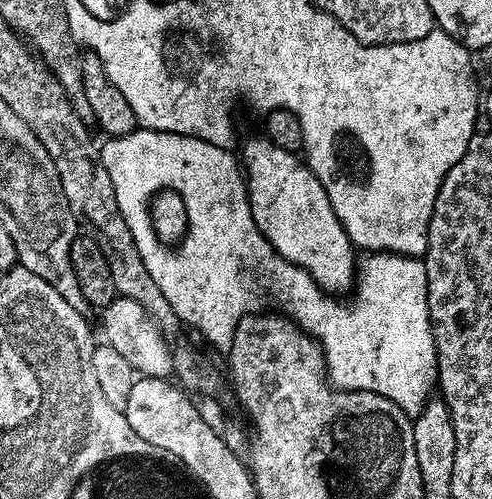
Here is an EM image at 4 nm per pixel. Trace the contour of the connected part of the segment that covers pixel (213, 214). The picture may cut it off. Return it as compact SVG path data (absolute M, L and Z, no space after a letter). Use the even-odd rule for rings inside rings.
M136 129L128 135L109 137L104 141L106 143L104 144L102 142L99 147L101 160L103 161L103 169L107 169L107 173L111 173L111 185L115 185L115 201L119 205L119 213L123 213L123 221L127 221L127 229L131 229L131 237L135 237L135 245L139 249L139 257L143 257L143 265L147 265L147 273L151 273L151 281L155 281L155 285L159 285L159 290L163 292L163 297L167 297L168 303L171 304L171 309L175 309L175 313L180 317L182 324L186 328L194 327L211 346L218 347L221 353L228 352L231 341L233 340L233 334L237 328L237 322L245 315L252 315L262 310L262 283L269 290L270 297L282 307L278 308L288 318L292 319L301 330L308 331L314 339L320 342L321 354L325 357L325 373L328 382L332 386L336 387L339 391L370 391L371 393L379 393L383 397L387 397L387 401L399 405L399 409L403 409L403 413L410 417L416 417L422 411L426 401L431 397L432 391L429 390L434 390L435 376L437 373L437 346L433 340L433 330L431 329L431 321L429 320L427 269L425 268L424 258L411 255L393 255L389 251L375 251L366 254L364 256L365 260L362 263L360 260L359 266L355 271L355 292L357 291L357 296L354 297L353 304L337 303L341 301L322 291L321 286L299 265L289 263L287 260L282 259L277 254L277 250L262 237L261 230L255 225L255 217L251 213L249 188L245 182L242 164L239 162L238 156L230 148L211 145L199 137L191 137L190 135L167 133L166 131L147 131L144 129ZM162 189L177 193L187 211L187 221L189 224L185 230L185 236L179 240L175 249L170 249L166 244L161 242L160 237L155 233L153 222L149 216L149 204L153 202L153 196Z

